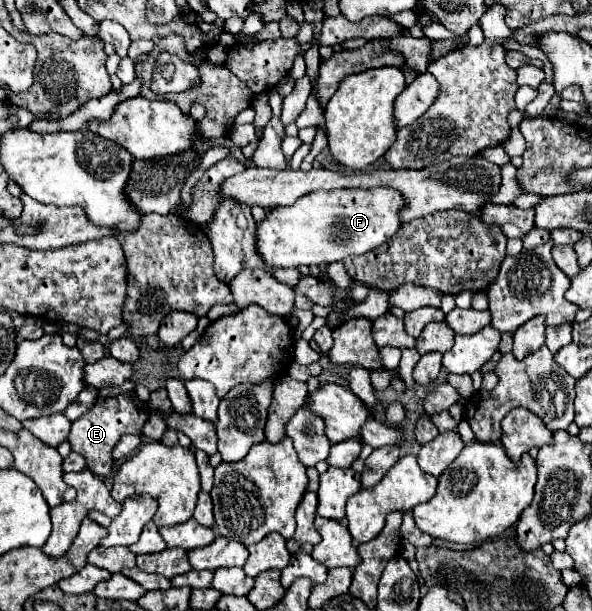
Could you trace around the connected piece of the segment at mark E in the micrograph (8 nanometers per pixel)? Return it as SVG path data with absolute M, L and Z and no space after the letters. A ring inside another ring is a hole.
M133 390L119 392L117 396L99 396L91 410L87 410L79 420L71 424L67 436L71 450L79 452L87 460L87 468L97 476L107 476L113 470L113 448L123 434L141 434L147 420L147 406L135 396Z

